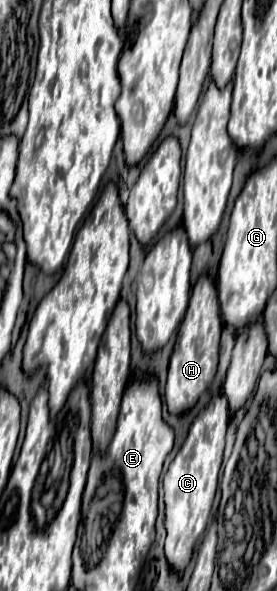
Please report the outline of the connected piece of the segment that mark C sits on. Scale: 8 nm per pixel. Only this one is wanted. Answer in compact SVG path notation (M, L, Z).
M215 397L211 403L197 415L193 421L189 435L179 449L177 457L169 465L169 471L165 473L163 479L163 489L165 489L165 529L167 529L167 539L165 539L165 557L169 565L183 575L187 569L193 549L203 535L215 491L217 491L217 481L219 481L219 469L221 469L221 459L223 459L223 447L225 447L225 433L229 425L229 407L225 397Z

